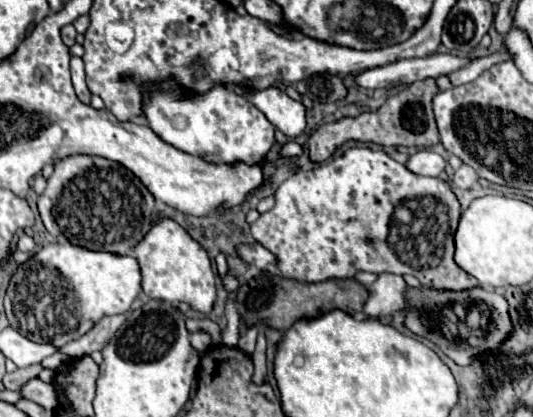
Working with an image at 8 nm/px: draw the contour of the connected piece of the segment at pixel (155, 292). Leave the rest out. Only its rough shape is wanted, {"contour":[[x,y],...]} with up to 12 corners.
{"contour":[[155,212],[133,250],[143,292],[209,314],[207,250]]}

